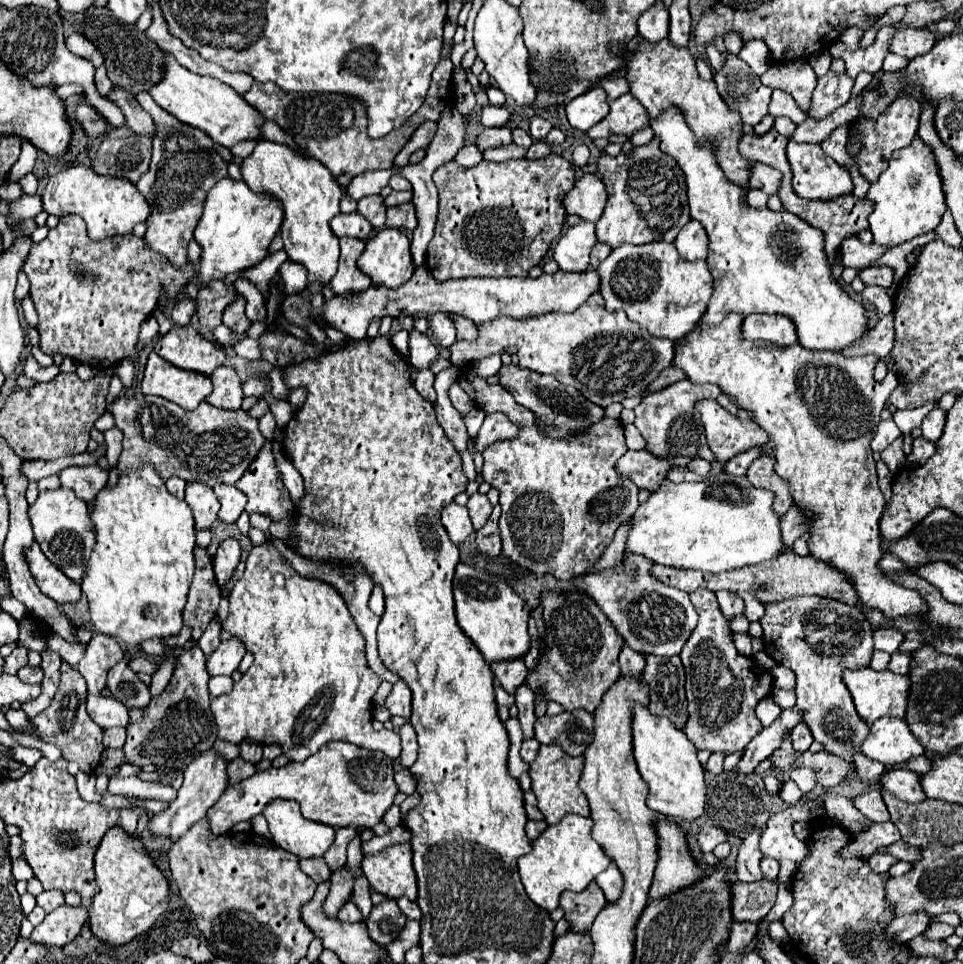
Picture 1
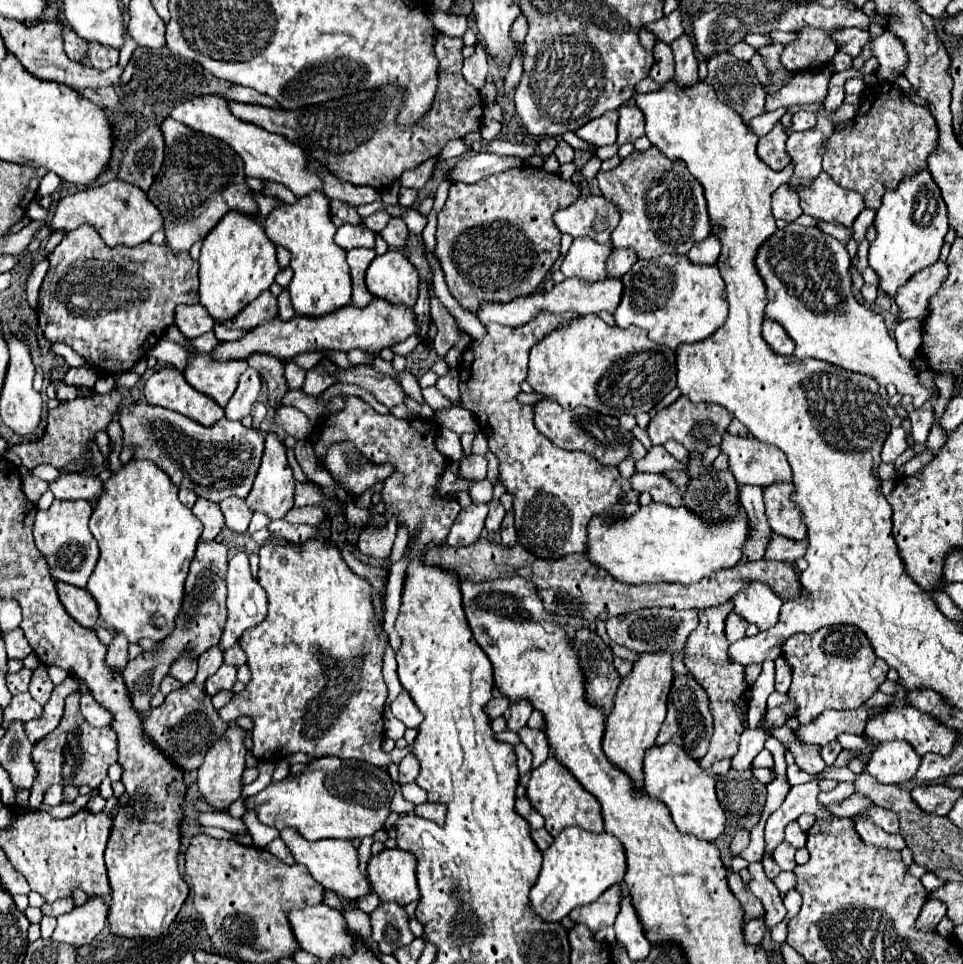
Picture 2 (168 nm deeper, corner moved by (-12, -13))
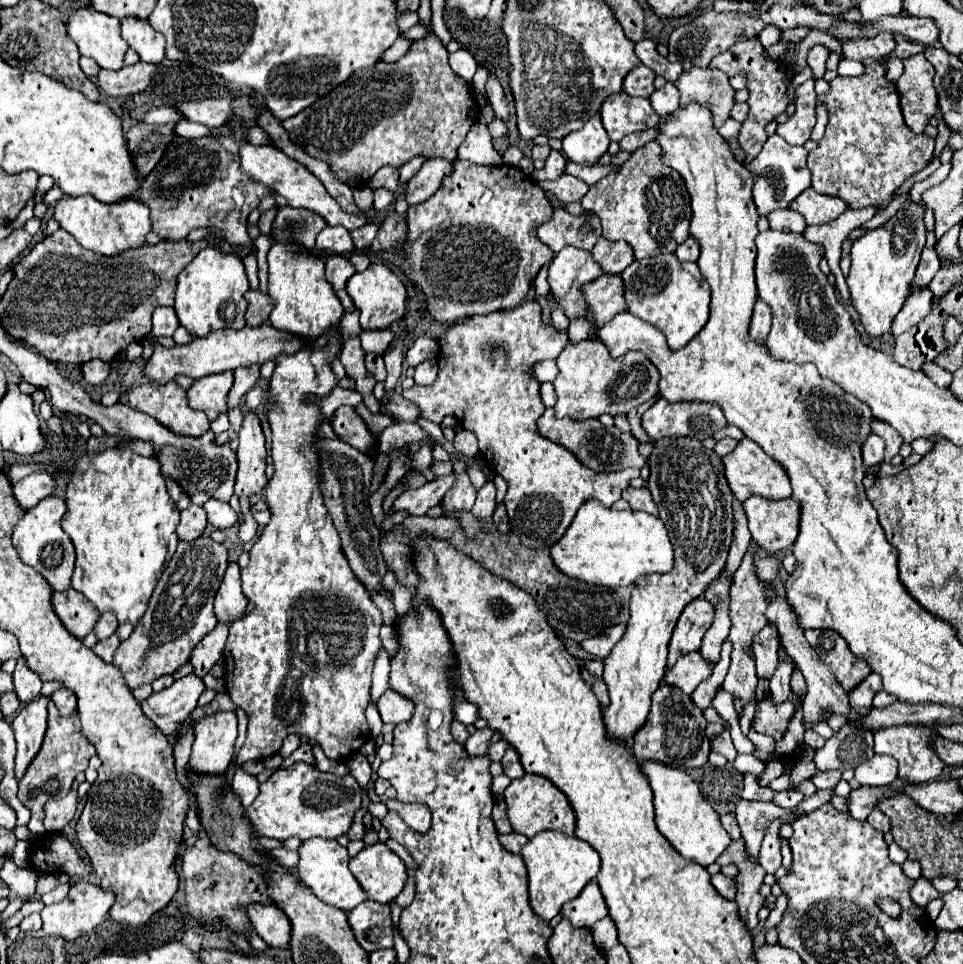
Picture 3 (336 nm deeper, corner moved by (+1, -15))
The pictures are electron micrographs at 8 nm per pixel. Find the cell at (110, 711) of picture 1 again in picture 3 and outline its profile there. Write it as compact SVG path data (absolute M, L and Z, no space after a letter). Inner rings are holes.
M60 688L60 690L56 690L50 698L52 698L52 702L56 704L56 708L60 710L62 716L76 714L76 696L74 696L68 688Z

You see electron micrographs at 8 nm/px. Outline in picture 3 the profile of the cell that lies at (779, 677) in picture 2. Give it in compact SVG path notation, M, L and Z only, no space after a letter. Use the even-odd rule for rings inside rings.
M766 624L752 642L754 658L756 658L756 670L760 678L770 678L778 664L778 632L772 628L772 624Z

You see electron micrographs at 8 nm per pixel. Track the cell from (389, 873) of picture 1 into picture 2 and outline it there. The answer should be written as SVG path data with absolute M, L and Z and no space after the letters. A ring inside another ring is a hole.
M385 848L381 854L371 856L367 878L381 902L399 902L401 906L419 902L421 894L415 880L415 864L413 854L399 848Z

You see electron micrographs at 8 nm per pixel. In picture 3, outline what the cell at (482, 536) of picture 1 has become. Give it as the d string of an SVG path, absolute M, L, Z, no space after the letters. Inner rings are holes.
M502 502L496 506L492 520L494 520L496 530L500 530L500 532L508 532L508 530L510 530L510 526L508 526L508 516L506 516L506 508L504 508Z

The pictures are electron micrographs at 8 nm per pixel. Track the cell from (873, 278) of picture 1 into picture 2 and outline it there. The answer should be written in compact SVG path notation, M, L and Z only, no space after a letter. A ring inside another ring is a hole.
M935 262L933 266L917 272L901 290L897 290L895 302L901 308L899 318L917 318L923 320L927 314L927 300L937 292L941 282L947 278L947 264Z

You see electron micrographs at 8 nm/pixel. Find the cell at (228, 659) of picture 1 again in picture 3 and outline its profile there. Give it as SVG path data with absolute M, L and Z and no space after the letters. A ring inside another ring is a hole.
M190 674L176 680L170 688L150 694L146 700L140 702L140 706L142 706L144 716L152 720L152 724L168 740L172 740L178 726L196 708L196 702L202 690L204 690L202 680L196 674Z

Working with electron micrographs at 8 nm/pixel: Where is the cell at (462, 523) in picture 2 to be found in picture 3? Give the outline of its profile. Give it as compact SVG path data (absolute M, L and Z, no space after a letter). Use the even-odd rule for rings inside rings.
M466 472L456 474L456 484L452 486L452 492L448 492L448 496L444 496L442 504L444 504L444 512L458 512L458 510L470 510L472 504L476 500L476 488L472 486L470 478Z

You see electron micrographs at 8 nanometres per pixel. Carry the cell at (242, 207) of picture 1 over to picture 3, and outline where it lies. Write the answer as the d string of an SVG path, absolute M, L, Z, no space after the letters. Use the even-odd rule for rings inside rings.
M204 248L180 274L176 286L176 316L180 326L188 330L190 336L200 338L210 334L212 330L240 330L244 328L246 314L246 298L248 278L244 272L244 264L238 256L224 254L218 248Z

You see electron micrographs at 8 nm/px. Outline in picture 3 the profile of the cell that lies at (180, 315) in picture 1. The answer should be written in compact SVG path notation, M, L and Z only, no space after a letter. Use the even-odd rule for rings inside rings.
M156 308L154 314L152 314L152 334L158 338L158 336L172 336L174 330L180 326L178 324L178 318L176 318L176 312L174 308Z

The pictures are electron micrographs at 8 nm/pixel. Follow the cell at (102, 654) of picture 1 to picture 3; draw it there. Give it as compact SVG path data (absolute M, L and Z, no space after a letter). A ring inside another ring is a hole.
M106 612L104 616L98 618L94 632L96 632L98 640L104 640L104 638L112 636L112 634L116 632L116 628L118 628L118 620L116 620L116 616L112 616L112 612Z

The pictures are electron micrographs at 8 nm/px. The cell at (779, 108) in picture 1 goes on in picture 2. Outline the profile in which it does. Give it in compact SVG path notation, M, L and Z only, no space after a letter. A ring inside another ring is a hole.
M795 112L793 114L793 130L801 132L801 130L809 130L815 126L815 114L813 112Z

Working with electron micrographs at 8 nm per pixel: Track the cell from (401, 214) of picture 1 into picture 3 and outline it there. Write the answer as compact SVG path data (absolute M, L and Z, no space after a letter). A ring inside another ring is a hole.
M368 222L364 224L362 228L356 228L356 230L350 230L350 236L352 236L352 242L358 250L364 250L364 248L370 248L372 246L372 240L378 232L378 224L374 222Z

